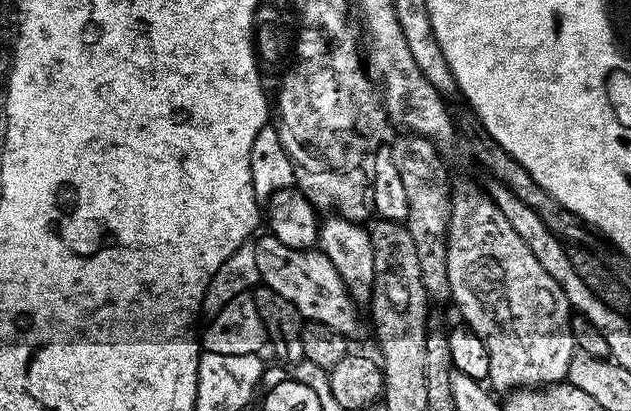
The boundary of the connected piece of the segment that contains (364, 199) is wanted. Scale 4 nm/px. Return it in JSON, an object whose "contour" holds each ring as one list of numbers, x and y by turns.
{"contour":[[327,138,331,146,319,146,319,154,315,154,315,146,311,150,295,150,290,155,295,165,295,186,311,201,316,208,332,206,334,213,340,218,347,218,351,222,366,223,367,217,372,217,375,205,373,204,373,164,375,153,371,148,363,148,353,142,353,138]]}

